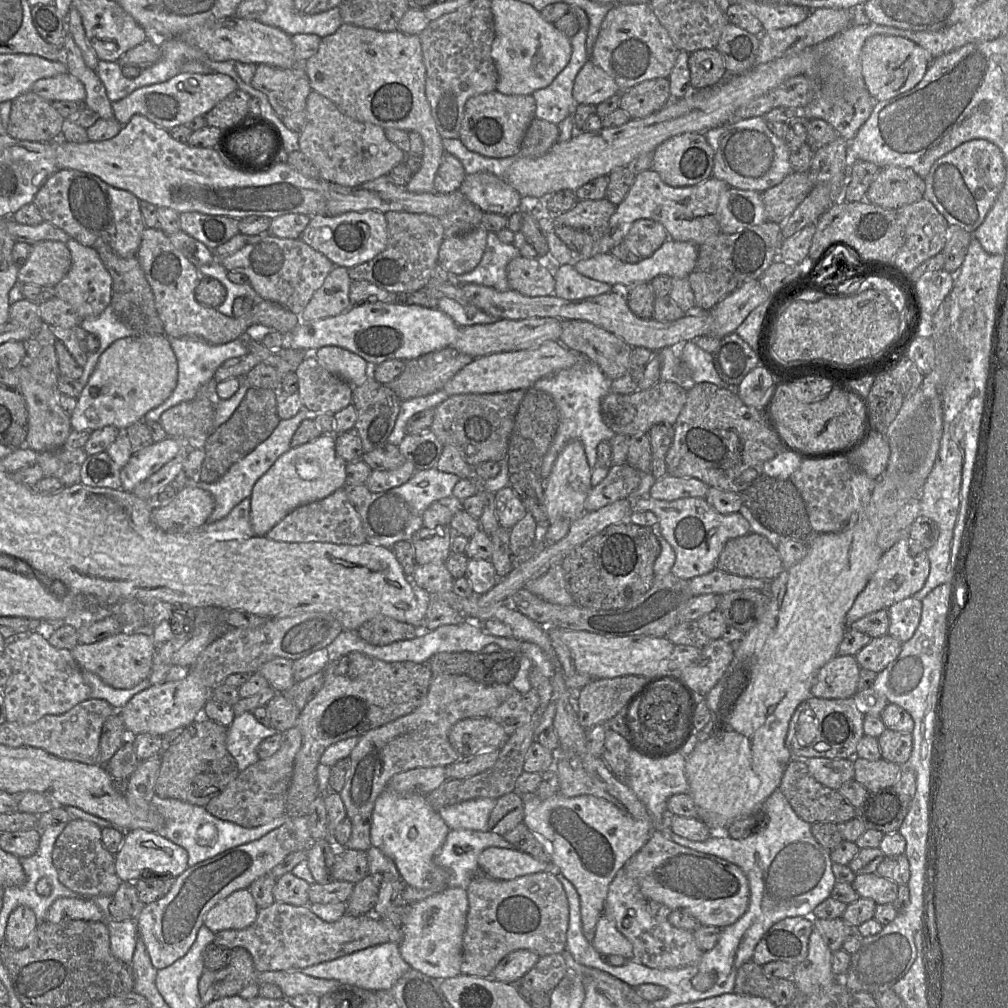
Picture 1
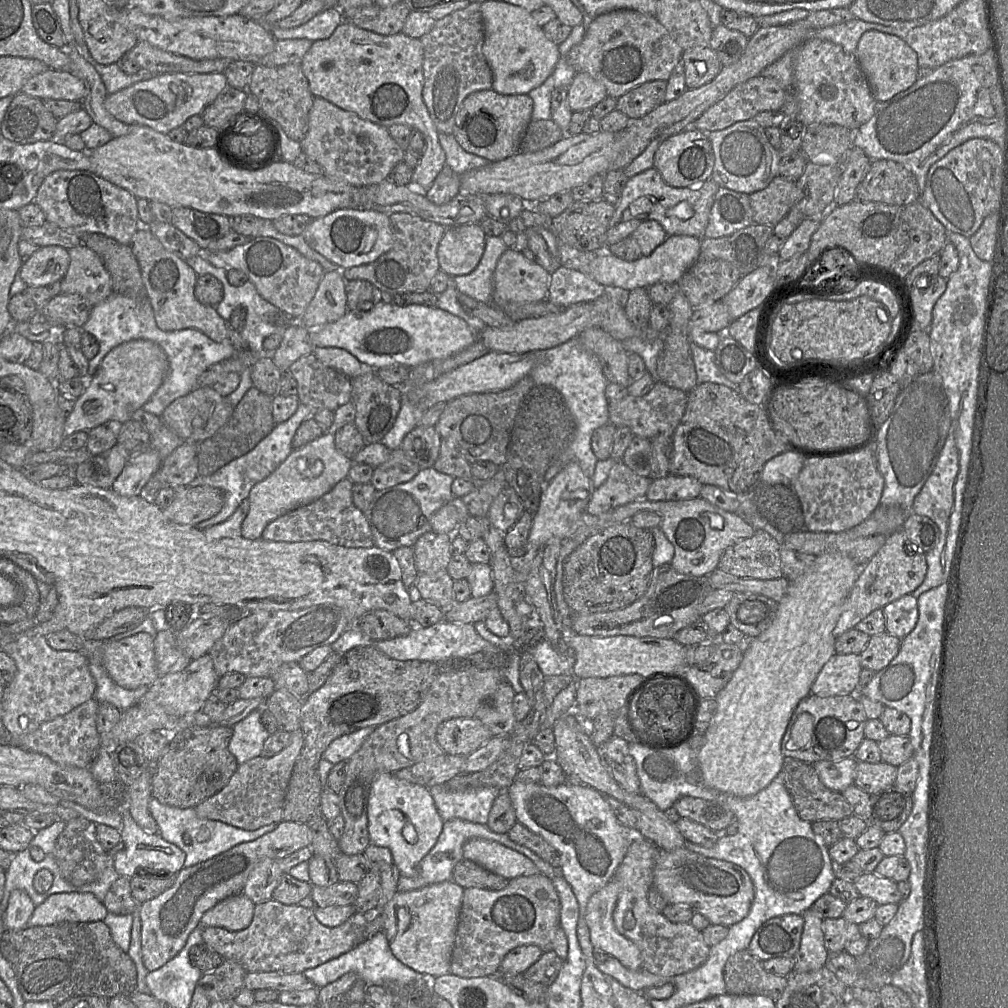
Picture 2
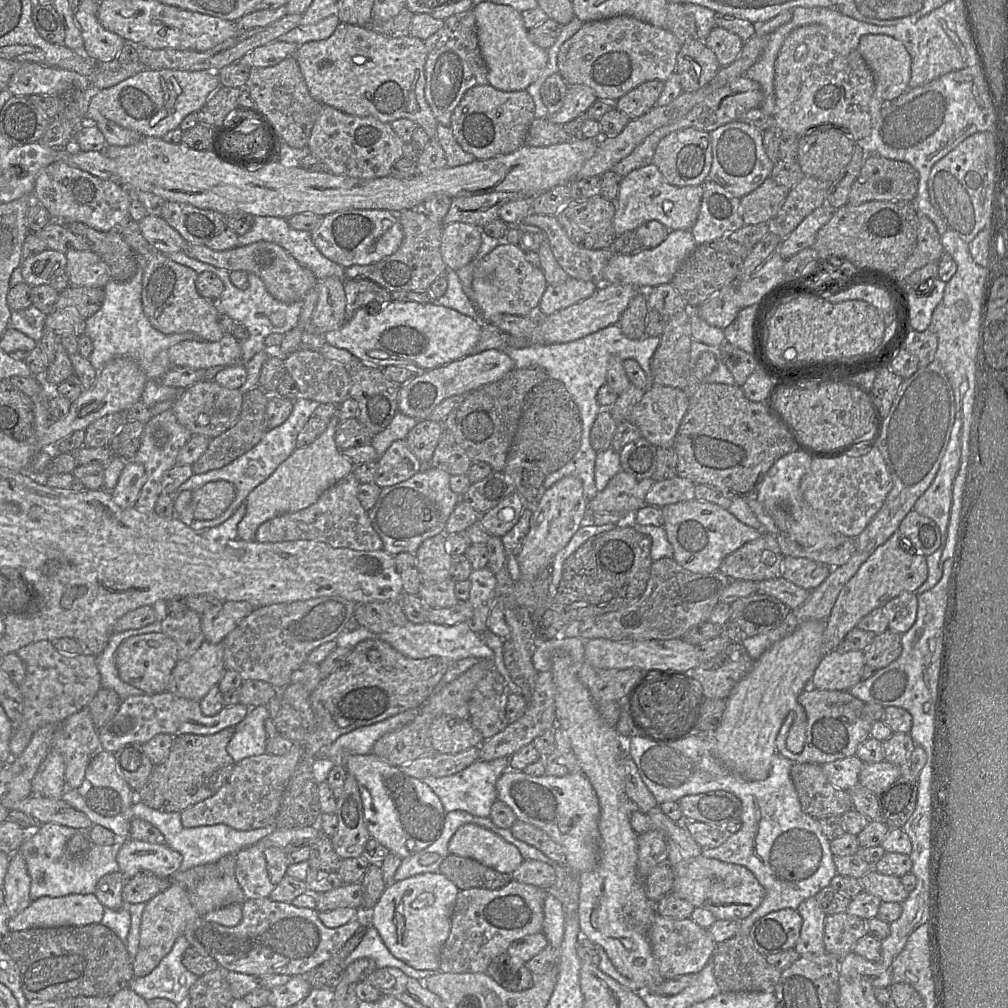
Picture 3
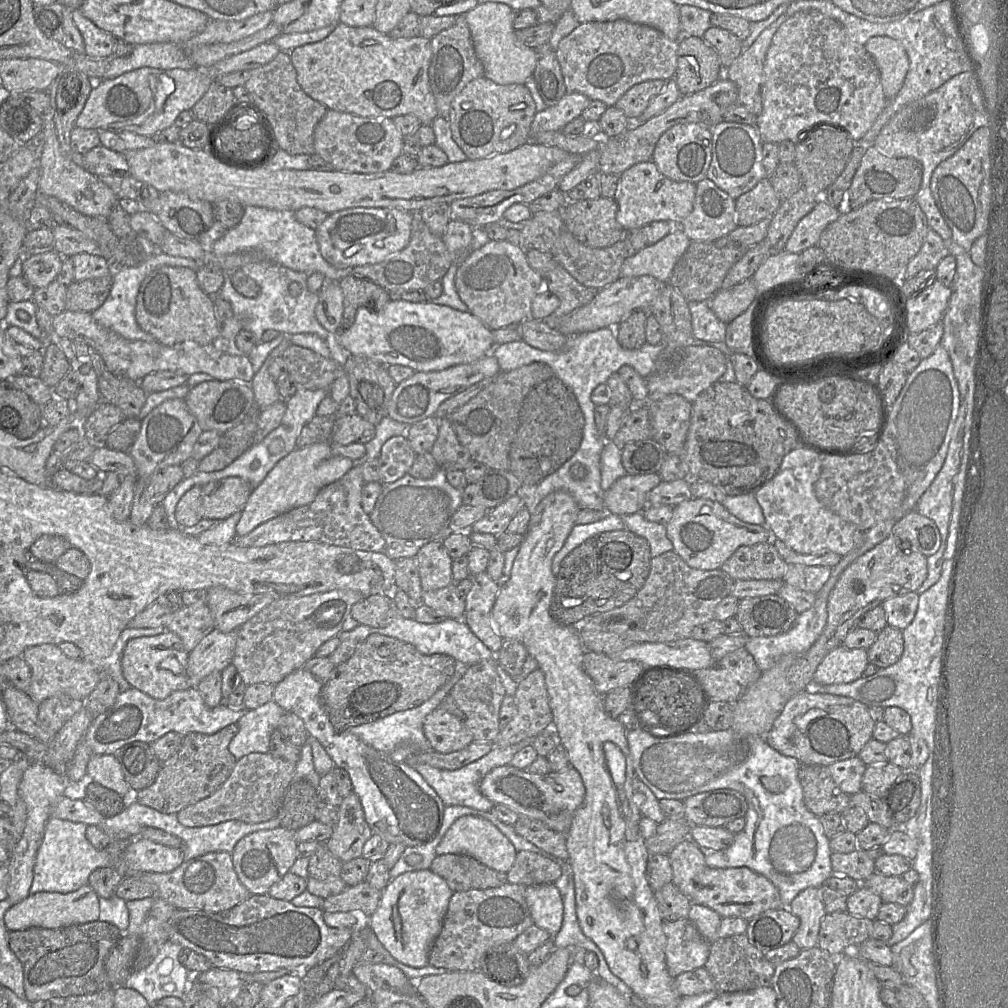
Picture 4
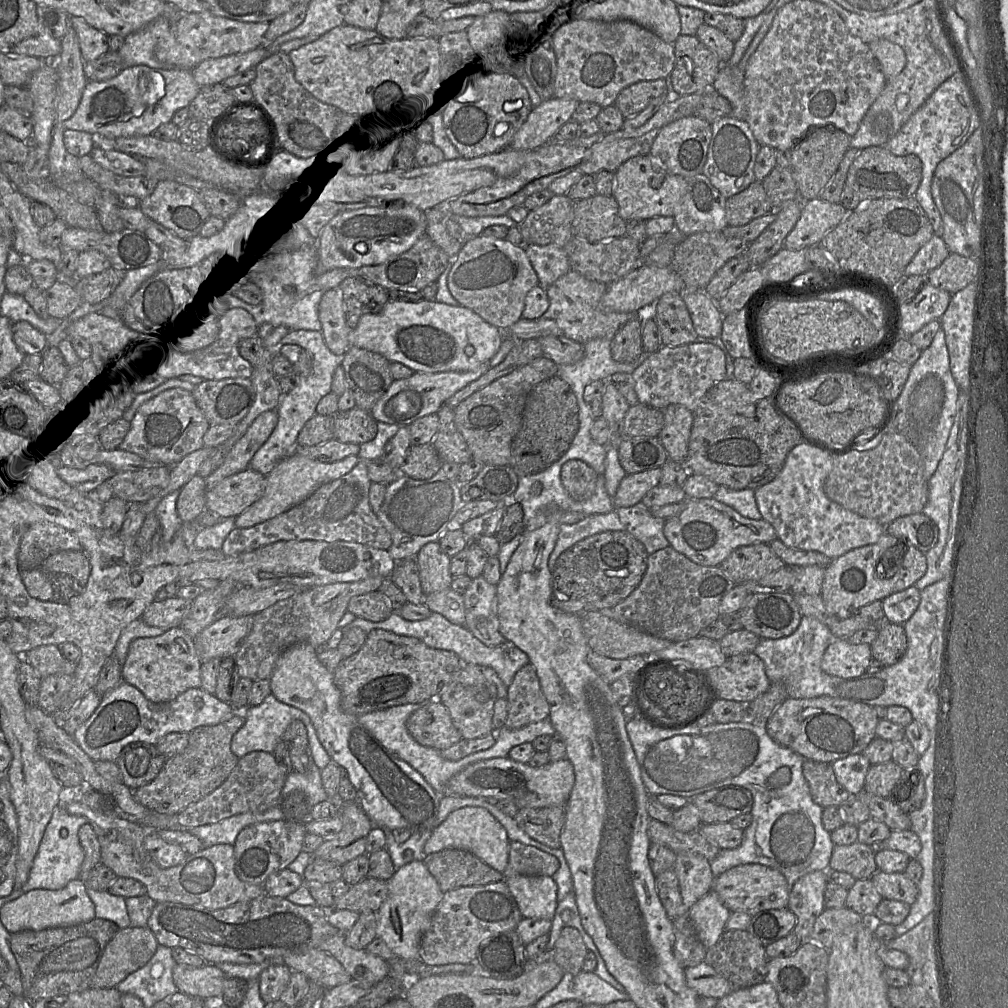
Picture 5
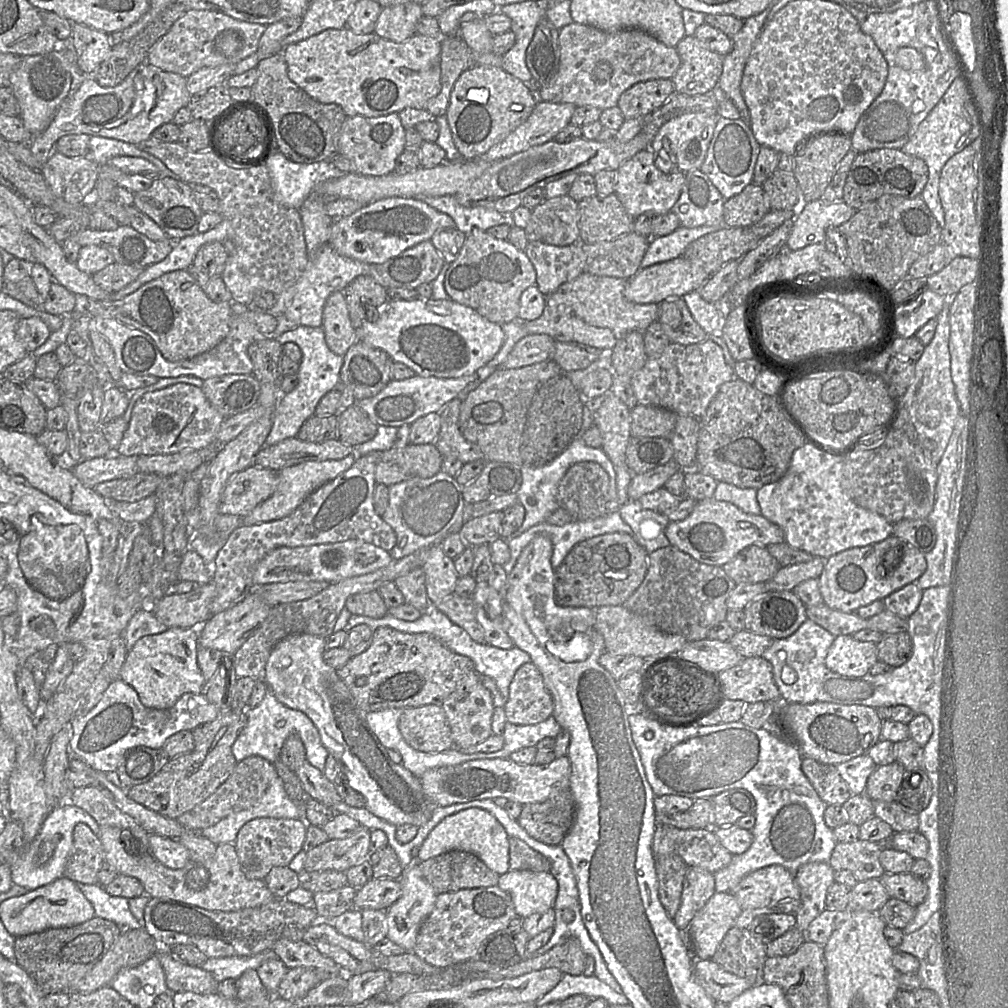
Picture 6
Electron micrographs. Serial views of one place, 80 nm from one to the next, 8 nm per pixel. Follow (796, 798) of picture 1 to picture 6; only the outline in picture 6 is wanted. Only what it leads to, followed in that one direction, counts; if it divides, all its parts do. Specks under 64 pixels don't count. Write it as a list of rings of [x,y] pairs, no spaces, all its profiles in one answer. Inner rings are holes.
[[[803,757],[801,769],[822,801],[828,805],[842,805],[852,795],[836,765],[820,763]]]

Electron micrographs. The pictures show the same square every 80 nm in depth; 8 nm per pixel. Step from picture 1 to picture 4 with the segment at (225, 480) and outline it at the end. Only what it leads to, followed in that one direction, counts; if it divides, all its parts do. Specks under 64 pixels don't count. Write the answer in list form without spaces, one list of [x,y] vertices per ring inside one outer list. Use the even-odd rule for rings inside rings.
[[[298,384],[296,393],[285,400],[286,411],[281,424],[270,432],[260,443],[252,445],[247,451],[240,455],[227,467],[213,472],[196,472],[188,478],[183,478],[163,499],[161,505],[165,509],[167,516],[167,525],[169,529],[181,530],[189,536],[198,536],[205,530],[217,525],[222,520],[203,518],[193,526],[181,527],[175,517],[175,509],[182,495],[194,486],[204,486],[209,482],[227,477],[240,477],[248,482],[252,488],[256,488],[273,469],[273,467],[290,452],[297,447],[297,438],[302,428],[316,415],[316,410],[320,402],[329,395],[329,391],[324,389],[311,390],[301,387]]]

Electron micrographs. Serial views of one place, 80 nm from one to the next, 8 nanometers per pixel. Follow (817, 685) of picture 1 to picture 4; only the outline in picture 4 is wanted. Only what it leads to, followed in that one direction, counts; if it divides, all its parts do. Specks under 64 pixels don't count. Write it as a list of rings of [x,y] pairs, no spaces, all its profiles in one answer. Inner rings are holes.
[[[840,645],[821,661],[812,681],[824,685],[853,682],[864,676],[868,664],[866,649],[849,649]]]

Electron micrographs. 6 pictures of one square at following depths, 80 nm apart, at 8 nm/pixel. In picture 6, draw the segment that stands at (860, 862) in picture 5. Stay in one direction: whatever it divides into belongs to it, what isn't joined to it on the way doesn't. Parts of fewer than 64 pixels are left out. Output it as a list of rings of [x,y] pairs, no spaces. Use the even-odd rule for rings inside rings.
[[[860,839],[851,843],[837,842],[829,864],[834,870],[851,871],[858,882],[880,878],[885,873],[879,861],[882,849],[875,842]]]

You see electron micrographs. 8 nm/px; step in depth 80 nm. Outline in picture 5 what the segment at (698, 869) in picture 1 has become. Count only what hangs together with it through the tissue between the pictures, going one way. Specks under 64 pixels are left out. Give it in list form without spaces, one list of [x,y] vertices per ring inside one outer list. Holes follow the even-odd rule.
[[[757,863],[739,865],[715,877],[712,890],[731,912],[745,912],[751,916],[765,910],[787,908],[791,891],[780,871]]]

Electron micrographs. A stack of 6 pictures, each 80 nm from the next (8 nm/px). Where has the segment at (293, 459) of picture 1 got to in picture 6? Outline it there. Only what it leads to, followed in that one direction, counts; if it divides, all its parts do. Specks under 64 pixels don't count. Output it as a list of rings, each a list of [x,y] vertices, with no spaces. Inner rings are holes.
[[[355,452],[340,460],[306,461],[279,470],[278,485],[274,493],[242,517],[243,526],[282,519],[290,515],[313,491],[348,470],[356,461]]]

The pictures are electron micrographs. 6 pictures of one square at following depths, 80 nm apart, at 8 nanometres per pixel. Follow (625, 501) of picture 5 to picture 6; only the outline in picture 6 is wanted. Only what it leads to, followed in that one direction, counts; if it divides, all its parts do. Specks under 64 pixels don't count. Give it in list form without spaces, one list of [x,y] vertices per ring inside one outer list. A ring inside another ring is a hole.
[[[674,459],[640,474],[633,474],[628,486],[628,497],[637,501],[643,495],[664,487],[666,481],[680,468]]]

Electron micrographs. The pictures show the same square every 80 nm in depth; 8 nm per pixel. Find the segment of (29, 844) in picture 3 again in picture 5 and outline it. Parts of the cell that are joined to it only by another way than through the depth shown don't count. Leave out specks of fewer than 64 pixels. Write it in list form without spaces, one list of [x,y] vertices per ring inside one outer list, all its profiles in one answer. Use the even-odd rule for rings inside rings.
[[[63,806],[53,812],[34,859],[29,878],[22,887],[23,892],[27,893],[36,889],[59,890],[70,881],[79,878],[84,851],[79,841],[78,832],[80,827],[85,824],[89,824],[88,819],[69,814]]]

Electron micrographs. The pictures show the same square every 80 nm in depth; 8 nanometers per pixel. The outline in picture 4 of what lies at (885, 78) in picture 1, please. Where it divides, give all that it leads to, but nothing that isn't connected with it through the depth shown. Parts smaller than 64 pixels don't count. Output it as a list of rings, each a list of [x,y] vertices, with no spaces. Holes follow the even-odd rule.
[[[887,36],[872,37],[864,46],[880,71],[885,97],[892,99],[900,91],[909,68],[905,49]]]

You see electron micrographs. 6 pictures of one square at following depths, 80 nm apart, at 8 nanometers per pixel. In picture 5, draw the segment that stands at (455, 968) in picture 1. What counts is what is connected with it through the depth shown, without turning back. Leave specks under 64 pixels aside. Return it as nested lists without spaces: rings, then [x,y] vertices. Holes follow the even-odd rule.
[[[414,860],[398,869],[388,881],[388,890],[388,897],[376,912],[377,938],[386,943],[396,958],[417,959],[421,939],[430,927],[444,892],[424,862],[420,860]]]

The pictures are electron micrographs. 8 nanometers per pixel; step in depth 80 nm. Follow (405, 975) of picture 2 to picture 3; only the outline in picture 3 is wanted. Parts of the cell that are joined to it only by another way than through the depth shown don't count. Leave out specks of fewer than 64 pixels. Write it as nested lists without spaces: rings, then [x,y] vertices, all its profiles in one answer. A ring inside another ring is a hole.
[[[370,924],[366,926],[360,944],[345,958],[344,965],[347,967],[360,958],[374,960],[377,968],[398,968],[407,976],[419,982],[441,972],[440,970],[417,970],[397,959],[386,947],[377,929]]]

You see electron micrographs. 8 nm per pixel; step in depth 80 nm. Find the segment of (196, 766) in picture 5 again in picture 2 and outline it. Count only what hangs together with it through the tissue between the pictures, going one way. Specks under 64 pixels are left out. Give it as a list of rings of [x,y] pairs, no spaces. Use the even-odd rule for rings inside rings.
[[[215,724],[171,734],[166,750],[153,765],[152,798],[168,806],[194,808],[221,791],[239,765],[228,749],[232,734],[232,727]]]

